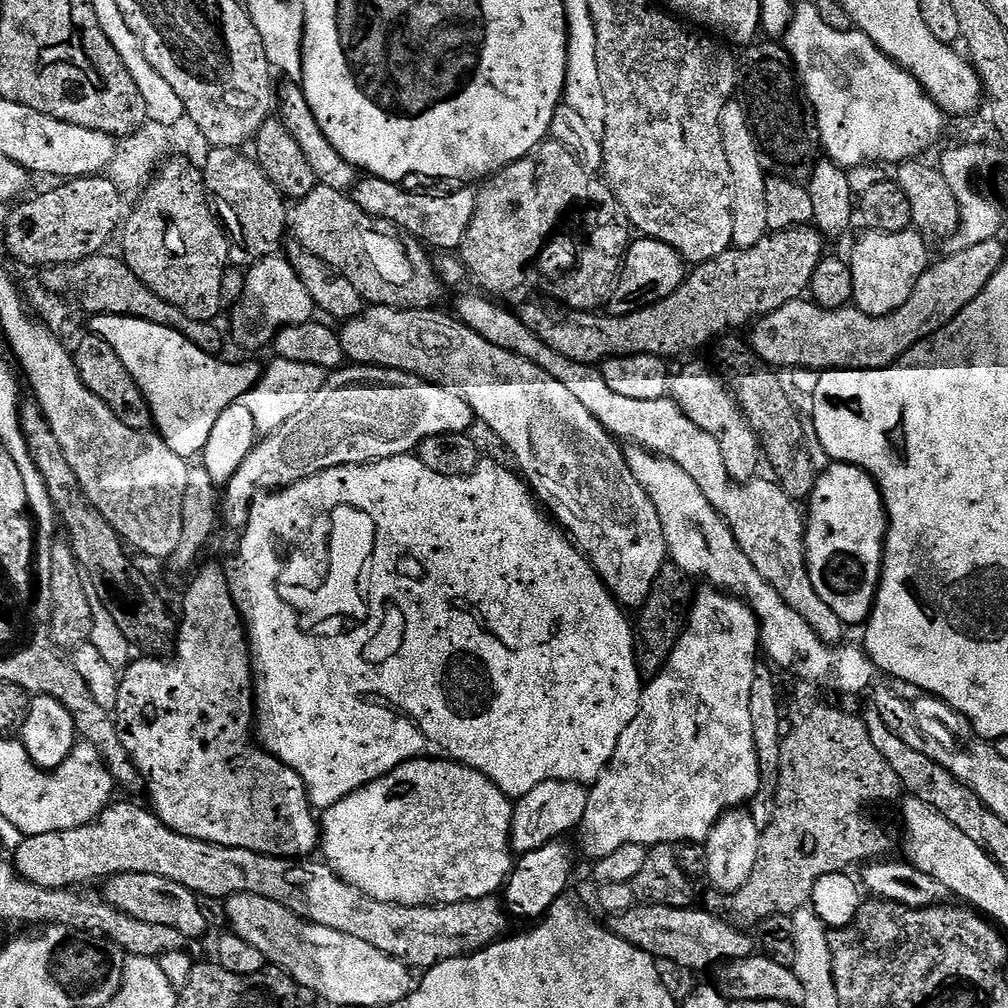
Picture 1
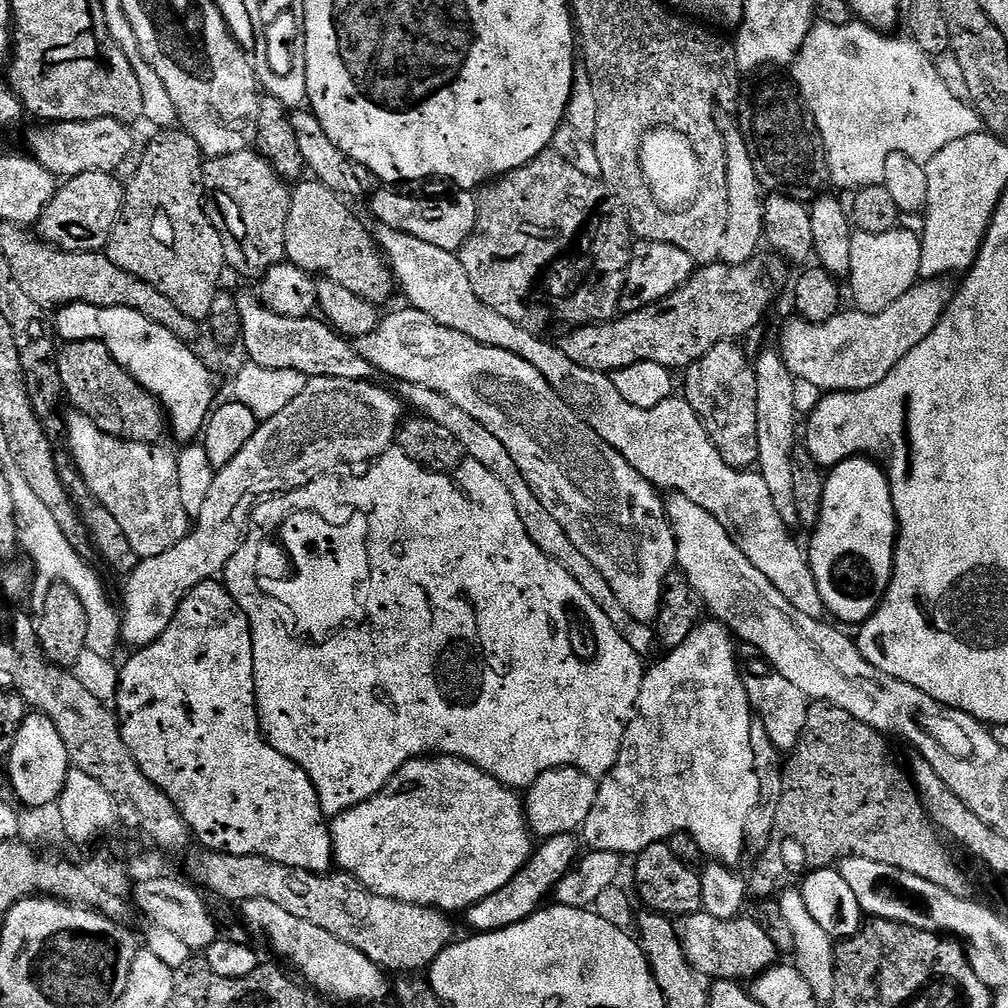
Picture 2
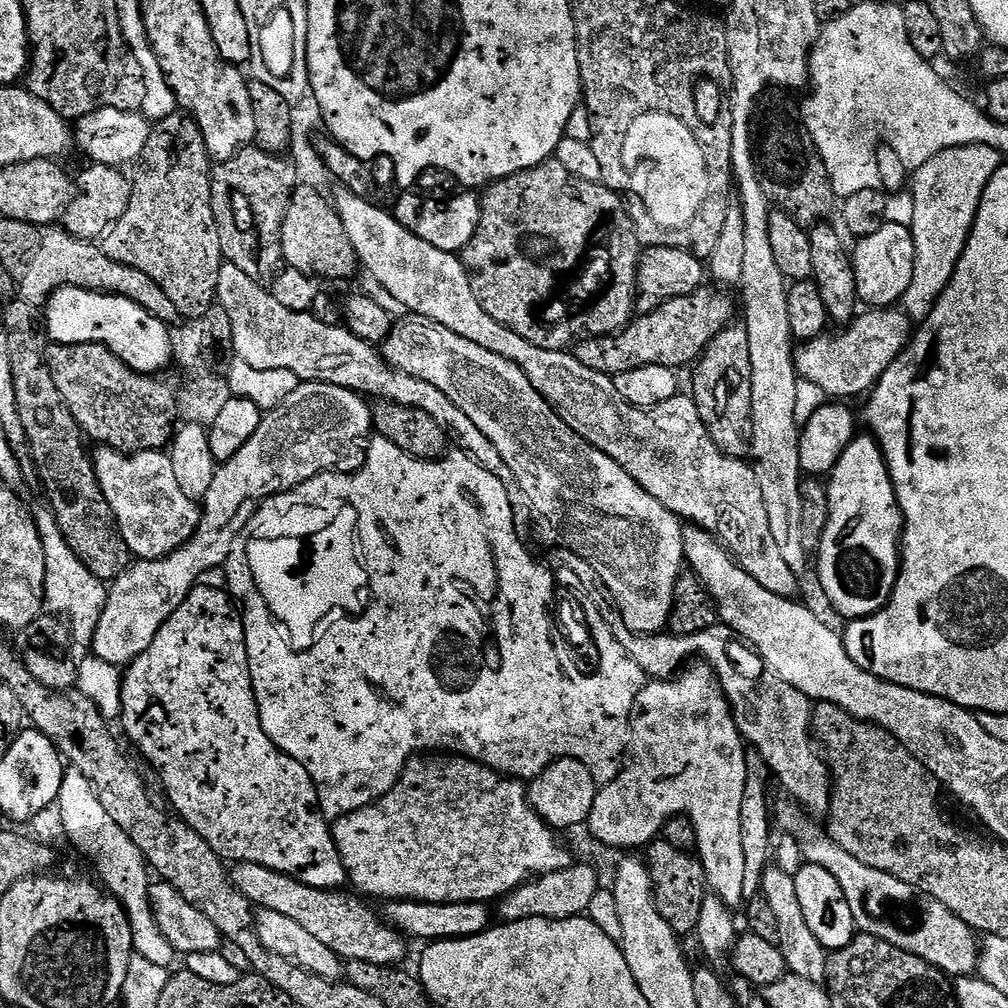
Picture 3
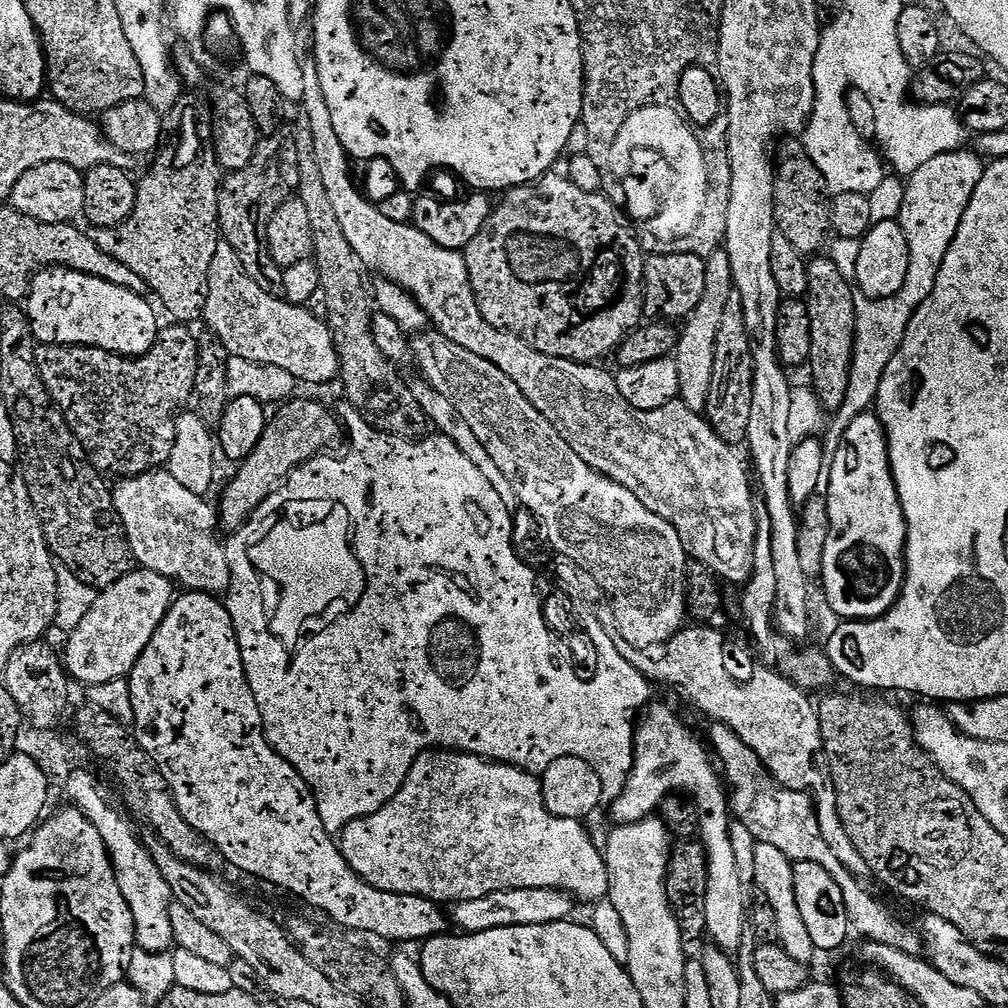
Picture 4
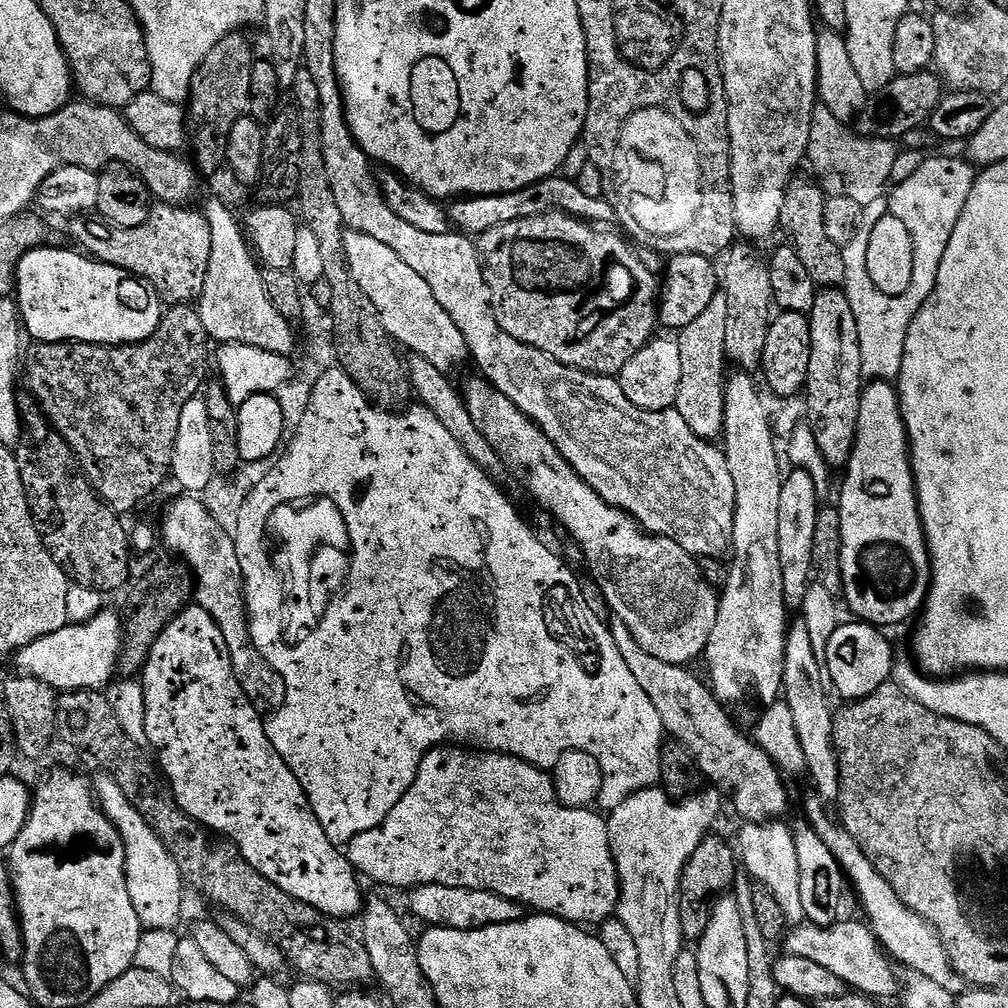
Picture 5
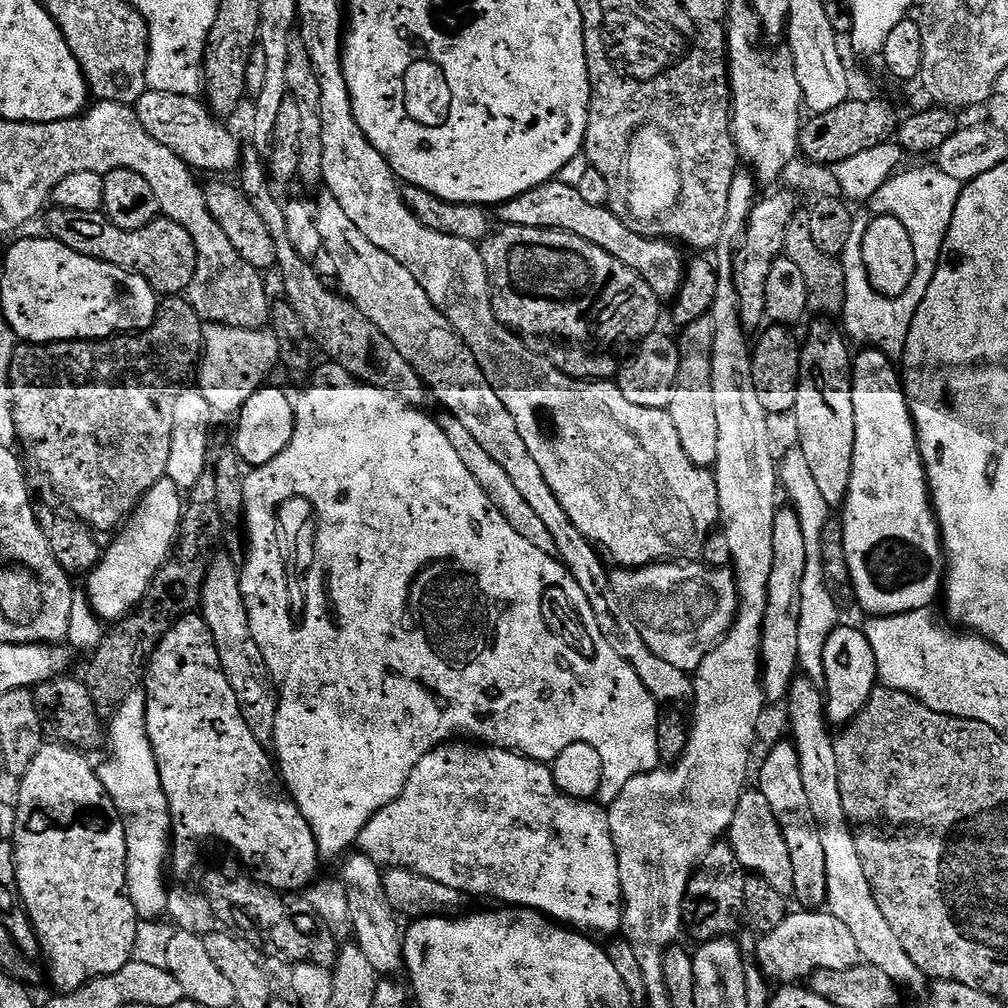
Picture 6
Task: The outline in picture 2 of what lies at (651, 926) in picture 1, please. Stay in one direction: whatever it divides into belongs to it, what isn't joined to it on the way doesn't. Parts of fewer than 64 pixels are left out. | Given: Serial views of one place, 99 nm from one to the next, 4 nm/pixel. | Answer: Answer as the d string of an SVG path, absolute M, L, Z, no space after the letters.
M701 910L693 916L682 916L675 921L676 937L680 940L682 950L690 966L701 977L709 981L751 982L777 963L778 953L774 942L770 942L770 934L766 934L766 930L762 930L762 926L758 926L755 919L744 919L719 920Z

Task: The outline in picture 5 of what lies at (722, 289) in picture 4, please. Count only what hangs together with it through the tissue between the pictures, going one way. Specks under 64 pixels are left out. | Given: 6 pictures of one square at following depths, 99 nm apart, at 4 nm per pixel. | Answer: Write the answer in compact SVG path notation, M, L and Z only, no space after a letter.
M710 307L702 318L694 318L690 326L679 329L678 343L682 354L682 382L678 386L678 398L675 409L682 418L686 418L686 426L702 439L716 442L724 434L724 394L726 391L726 314L727 307L717 310Z

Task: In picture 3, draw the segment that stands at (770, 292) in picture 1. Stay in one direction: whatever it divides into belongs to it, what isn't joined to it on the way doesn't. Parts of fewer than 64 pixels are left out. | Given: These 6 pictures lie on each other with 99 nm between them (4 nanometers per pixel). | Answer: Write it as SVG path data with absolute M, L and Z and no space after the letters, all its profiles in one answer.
M702 286L698 291L685 296L674 298L652 312L637 315L624 329L615 332L613 336L592 336L589 340L582 340L575 345L574 355L582 366L590 366L595 372L607 372L615 378L619 372L638 370L638 366L666 366L673 370L681 370L689 364L695 365L710 346L710 342L729 324L733 323L732 300L727 296L727 291L717 290L715 287Z

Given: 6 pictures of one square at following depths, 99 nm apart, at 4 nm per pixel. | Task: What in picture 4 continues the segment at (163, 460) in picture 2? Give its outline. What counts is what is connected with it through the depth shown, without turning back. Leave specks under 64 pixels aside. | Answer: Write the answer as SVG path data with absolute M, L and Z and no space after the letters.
M153 470L145 472L143 476L126 476L117 479L112 494L114 506L124 524L125 534L132 548L133 561L140 568L148 568L151 572L169 578L177 578L176 576L184 576L187 572L192 572L192 576L184 580L185 589L209 594L227 593L233 582L234 564L230 559L230 552L224 549L224 544L220 541L221 529L218 527L217 509L213 505L211 508L205 497L186 490L186 486L182 486L182 482L178 482L174 474L168 470Z

